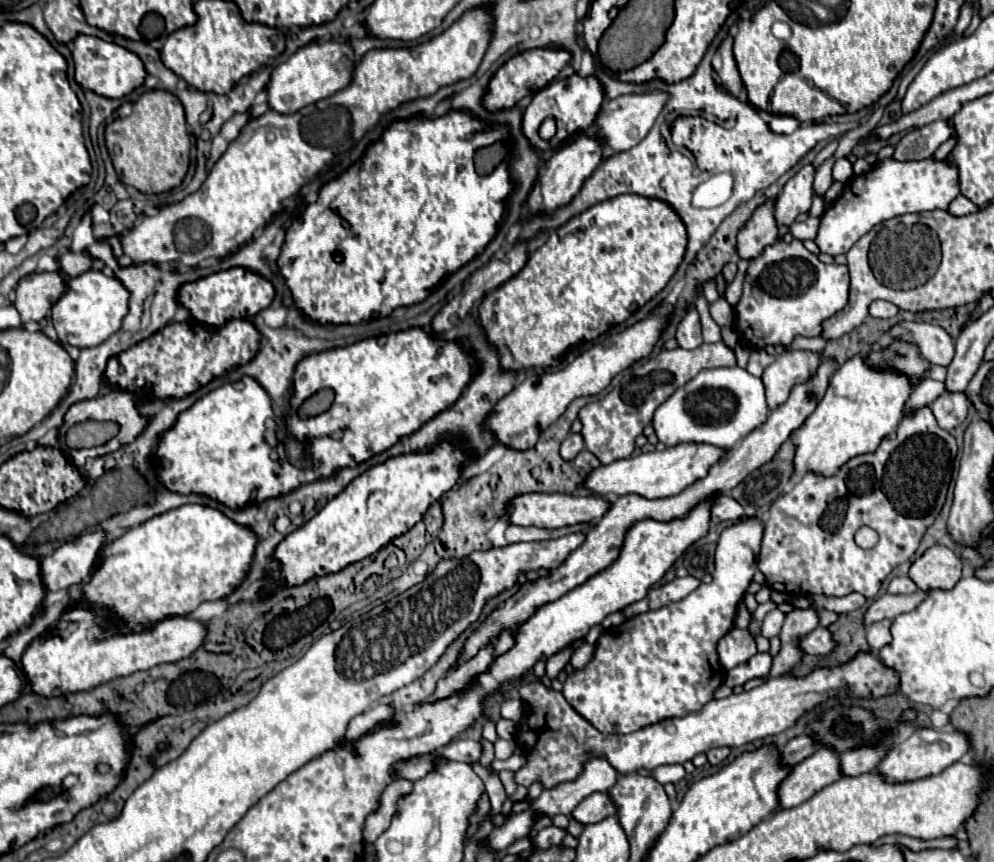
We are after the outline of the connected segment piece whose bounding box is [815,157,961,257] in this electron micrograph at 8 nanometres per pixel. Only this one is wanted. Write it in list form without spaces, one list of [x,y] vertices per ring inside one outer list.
[[[893,157],[877,161],[867,173],[849,179],[843,185],[837,201],[823,213],[815,237],[821,253],[841,255],[847,253],[873,225],[905,213],[921,213],[933,209],[947,209],[955,197],[961,195],[957,181],[957,167],[947,161],[927,157],[921,161],[895,161]]]

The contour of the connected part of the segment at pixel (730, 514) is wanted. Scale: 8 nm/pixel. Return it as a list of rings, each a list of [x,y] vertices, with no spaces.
[[[721,495],[711,505],[711,521],[713,523],[735,521],[741,517],[743,517],[743,507],[731,495]]]

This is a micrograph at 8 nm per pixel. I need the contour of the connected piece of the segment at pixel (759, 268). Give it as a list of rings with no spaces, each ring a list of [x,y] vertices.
[[[793,239],[791,243],[777,241],[763,249],[761,257],[749,261],[749,269],[743,279],[743,295],[735,309],[735,329],[739,333],[739,341],[749,349],[763,349],[767,345],[773,347],[789,347],[795,337],[819,337],[821,325],[825,319],[835,315],[847,305],[849,295],[849,273],[845,265],[825,265],[817,259],[817,255],[809,253],[801,241]]]

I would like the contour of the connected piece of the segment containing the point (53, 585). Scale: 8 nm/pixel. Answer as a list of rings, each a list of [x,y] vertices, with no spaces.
[[[101,531],[83,533],[77,539],[63,543],[53,555],[41,561],[41,579],[47,591],[67,589],[81,583],[95,565],[95,559],[105,543]]]

